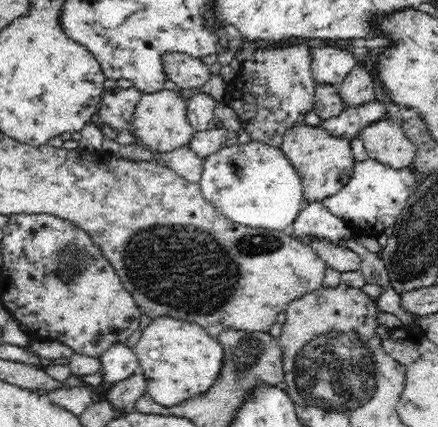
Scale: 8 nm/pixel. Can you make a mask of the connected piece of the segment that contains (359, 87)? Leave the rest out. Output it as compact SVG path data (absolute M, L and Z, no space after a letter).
M358 63L338 84L340 100L344 101L346 107L363 105L375 99L374 85L376 79L374 76L372 70L368 70L364 64Z

